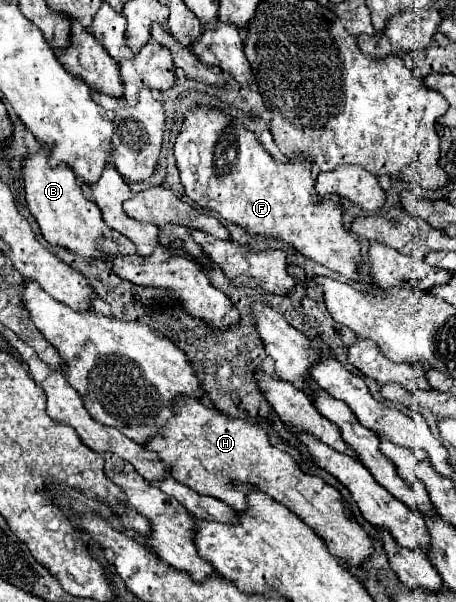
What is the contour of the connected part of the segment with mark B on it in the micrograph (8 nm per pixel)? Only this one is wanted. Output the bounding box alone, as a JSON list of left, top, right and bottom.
[22,145,136,259]

